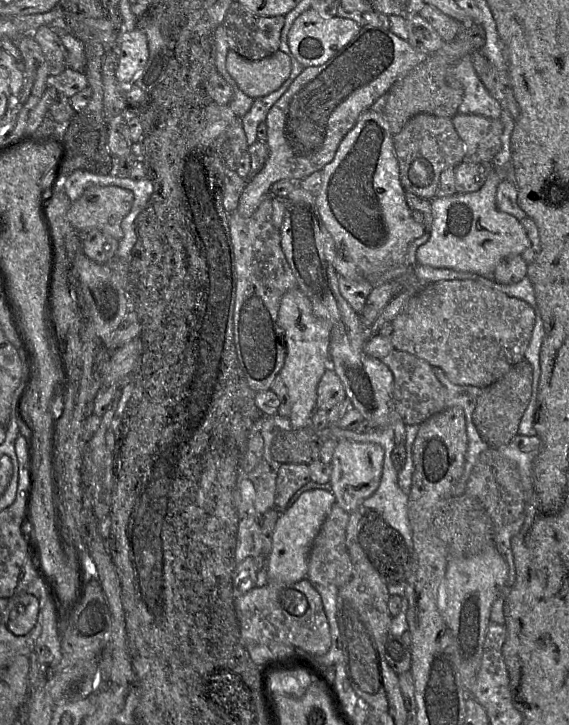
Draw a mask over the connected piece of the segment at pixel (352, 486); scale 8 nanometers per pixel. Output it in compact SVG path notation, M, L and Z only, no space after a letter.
M348 439L338 440L330 462L329 484L336 502L347 513L362 509L363 501L377 490L383 467L384 451L376 443L360 443Z

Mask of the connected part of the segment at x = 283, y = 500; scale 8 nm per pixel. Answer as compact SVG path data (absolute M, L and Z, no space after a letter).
M281 464L276 482L274 509L283 510L295 493L310 480L308 465Z

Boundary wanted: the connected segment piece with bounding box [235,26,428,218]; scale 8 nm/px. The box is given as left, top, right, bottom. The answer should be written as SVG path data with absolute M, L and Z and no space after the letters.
M362 26L357 35L327 62L304 68L267 114L265 124L269 156L259 173L249 178L235 211L241 217L250 217L268 196L274 183L281 180L302 181L312 173L322 171L333 160L341 141L360 116L369 109L379 109L377 105L389 89L427 56L428 54L413 48L407 40L402 40L390 32L390 29Z

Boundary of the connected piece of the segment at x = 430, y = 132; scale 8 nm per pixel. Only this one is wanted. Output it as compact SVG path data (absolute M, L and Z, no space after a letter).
M428 113L412 117L402 131L394 136L394 150L403 188L426 200L436 197L441 173L449 167L457 167L465 156L465 144L457 134L452 118Z

